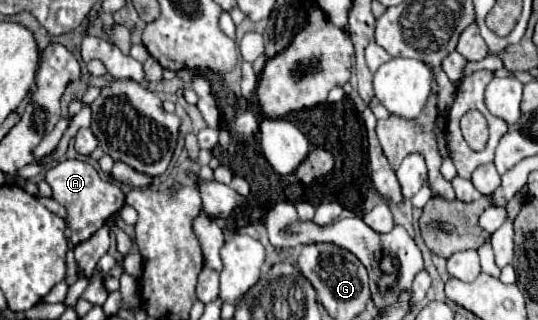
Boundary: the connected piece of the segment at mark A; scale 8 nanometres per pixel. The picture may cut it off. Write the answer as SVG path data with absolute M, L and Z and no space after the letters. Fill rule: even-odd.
M64 160L64 162L58 162L56 166L48 168L46 182L52 188L52 198L56 202L60 202L68 212L70 240L74 244L88 240L112 214L116 214L124 206L122 190L118 186L114 186L112 182L104 182L100 178L100 174L82 160Z

